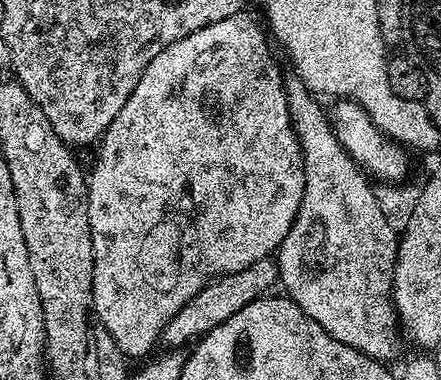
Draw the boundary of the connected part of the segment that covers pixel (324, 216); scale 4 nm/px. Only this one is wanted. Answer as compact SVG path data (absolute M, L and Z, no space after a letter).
M298 78L286 79L285 93L289 117L301 147L305 189L299 214L275 253L280 287L285 287L282 288L284 295L294 300L308 316L315 318L315 322L319 322L319 326L323 326L323 330L330 332L336 340L373 360L390 362L396 358L402 340L392 298L398 229L383 214L370 177L357 167L347 150L343 150L339 138L333 133L326 109L321 109L322 101Z

